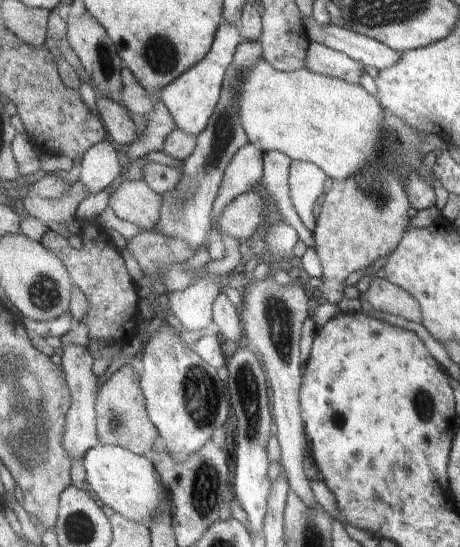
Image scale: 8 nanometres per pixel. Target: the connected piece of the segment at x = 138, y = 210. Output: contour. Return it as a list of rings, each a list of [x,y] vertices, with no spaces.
[[[144,180],[119,181],[113,187],[113,193],[109,197],[109,206],[119,219],[135,224],[138,228],[143,229],[143,232],[153,231],[158,226],[162,215],[162,194],[153,190]]]

